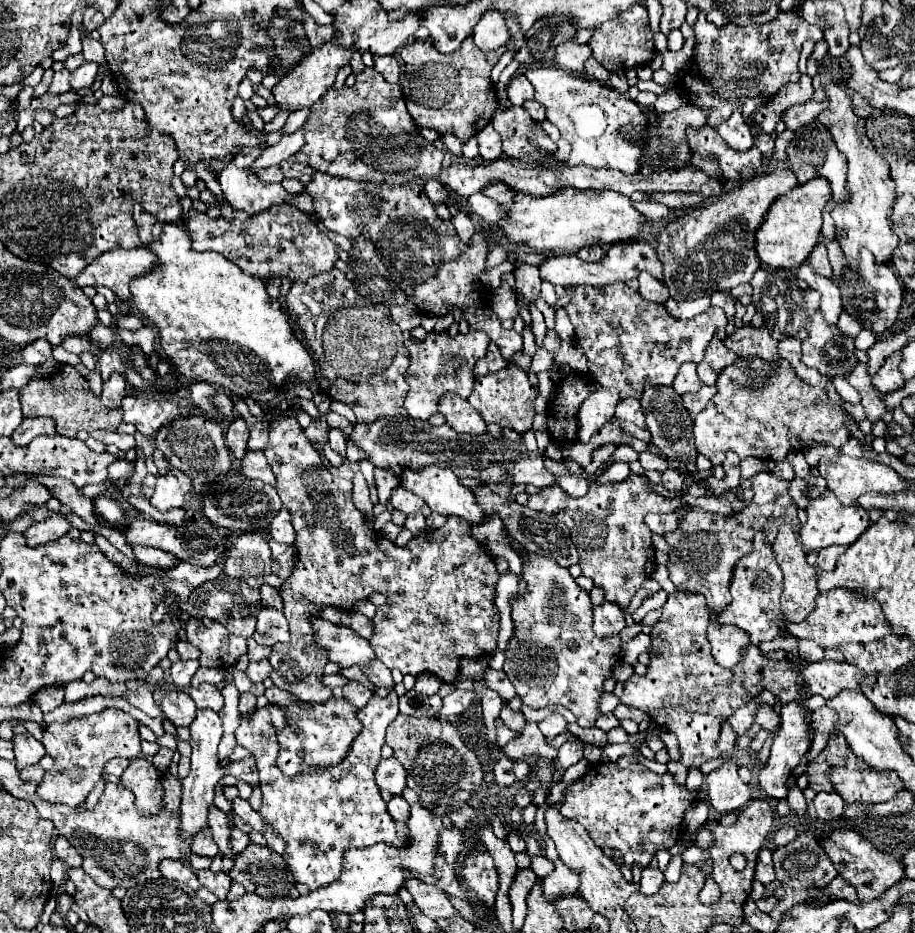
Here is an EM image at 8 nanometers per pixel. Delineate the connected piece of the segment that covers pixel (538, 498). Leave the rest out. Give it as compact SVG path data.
M630 472L630 476L622 482L592 484L584 498L572 498L560 486L550 486L528 500L530 508L550 514L570 528L580 552L580 568L584 576L590 576L594 586L604 590L606 600L616 602L622 608L630 604L642 582L650 578L656 568L652 532L644 524L644 516L648 512L674 512L680 504L680 498L672 500L656 494L650 488L648 478L634 472Z

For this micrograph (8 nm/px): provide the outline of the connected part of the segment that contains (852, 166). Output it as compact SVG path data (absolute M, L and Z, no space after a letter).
M824 64L818 66L818 72L822 78L822 88L824 88L830 104L828 104L828 112L820 112L816 116L816 122L828 128L828 132L834 138L836 148L848 160L846 188L850 192L850 198L848 198L848 202L840 204L832 210L832 218L836 222L838 234L846 232L846 236L838 238L838 242L840 242L844 254L852 260L858 258L860 248L868 248L876 256L878 262L886 262L886 260L890 260L894 248L898 246L898 238L888 220L890 208L894 202L894 182L890 178L890 170L886 166L886 160L876 152L874 144L866 136L864 120L852 112L852 100L846 94L846 90L834 82L830 70Z

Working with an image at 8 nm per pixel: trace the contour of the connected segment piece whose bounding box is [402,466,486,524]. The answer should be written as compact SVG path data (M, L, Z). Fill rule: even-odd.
M426 466L426 468L420 468L420 470L406 470L402 474L402 486L412 490L414 494L418 494L428 506L432 512L436 514L442 514L442 516L450 516L450 514L456 514L464 520L468 520L470 524L482 524L484 522L484 510L478 506L476 498L474 498L474 492L466 486L460 484L458 476L450 470L442 470L438 466Z

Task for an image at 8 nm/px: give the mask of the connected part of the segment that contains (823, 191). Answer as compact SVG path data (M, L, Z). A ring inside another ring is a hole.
M815 178L808 184L796 186L790 192L778 196L766 212L766 218L758 228L758 236L754 236L754 248L758 248L758 260L762 266L792 270L804 264L818 242L820 214L828 202L830 185L825 178Z

